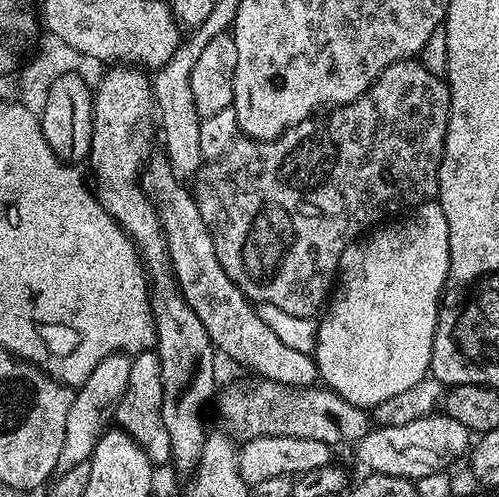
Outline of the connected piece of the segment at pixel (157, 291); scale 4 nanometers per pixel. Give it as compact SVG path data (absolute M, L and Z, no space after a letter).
M114 64L102 79L98 86L93 87L94 96L94 131L92 132L92 144L88 155L90 170L94 173L92 190L98 203L106 209L117 222L118 227L126 233L134 243L143 267L149 275L148 289L150 291L150 311L154 317L154 337L156 339L156 353L160 360L160 380L164 380L164 400L162 401L162 419L164 428L168 428L168 440L172 440L172 466L178 470L192 472L198 467L200 452L204 452L207 427L202 427L202 409L206 401L213 399L214 390L214 357L216 351L204 324L200 324L200 316L192 312L192 308L182 298L178 287L178 280L170 269L170 257L168 256L168 244L162 235L162 225L154 206L150 203L146 193L142 191L139 181L148 159L151 157L150 134L142 130L142 125L152 118L152 82L141 69L130 64Z

